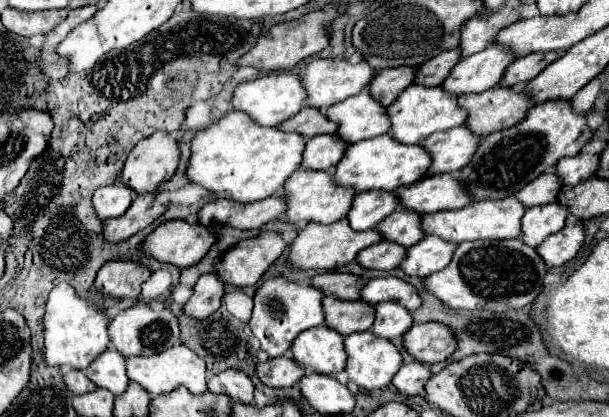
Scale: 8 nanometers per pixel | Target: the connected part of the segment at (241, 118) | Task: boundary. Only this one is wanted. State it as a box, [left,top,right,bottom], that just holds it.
[185,112,305,204]

